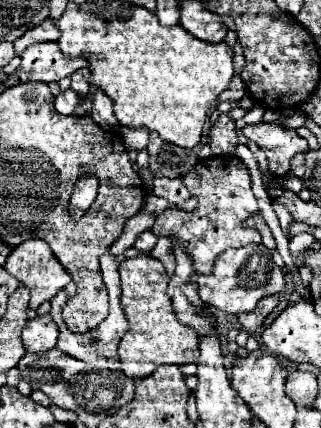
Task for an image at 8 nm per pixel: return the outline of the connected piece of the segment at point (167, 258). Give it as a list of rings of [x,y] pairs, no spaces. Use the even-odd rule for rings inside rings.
[[[160,236],[156,246],[148,252],[148,256],[160,260],[168,272],[168,276],[174,274],[174,254],[172,254],[172,246],[170,246],[170,240],[166,236]]]

